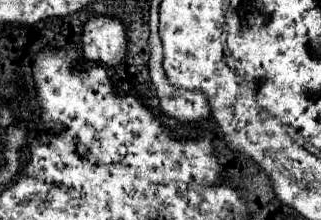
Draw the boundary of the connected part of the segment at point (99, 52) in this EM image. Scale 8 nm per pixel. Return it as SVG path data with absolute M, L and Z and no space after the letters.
M91 17L83 29L83 57L115 67L125 57L125 27L113 17Z

